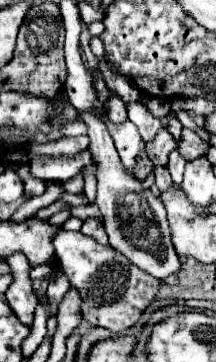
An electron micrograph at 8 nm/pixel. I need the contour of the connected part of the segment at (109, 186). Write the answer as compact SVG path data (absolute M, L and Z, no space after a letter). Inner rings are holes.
M86 112L86 114L80 114L88 126L88 138L90 138L90 154L92 154L92 162L96 166L96 178L98 178L98 198L96 198L96 204L104 216L104 228L108 232L108 238L110 238L110 246L118 252L122 252L132 264L136 264L138 268L142 268L144 272L152 274L154 278L158 280L164 280L166 276L170 274L176 274L180 270L180 258L172 246L172 238L170 238L170 230L168 230L168 220L166 220L166 210L164 210L164 204L150 192L142 186L140 180L136 180L132 174L126 172L124 164L120 162L120 156L114 148L114 142L108 134L108 128L102 124L100 118L96 118L94 114ZM134 192L134 194L140 194L146 198L146 204L150 206L150 212L152 212L152 222L144 222L144 224L138 224L138 214L134 210L134 206L130 206L126 200L128 200L128 194Z

